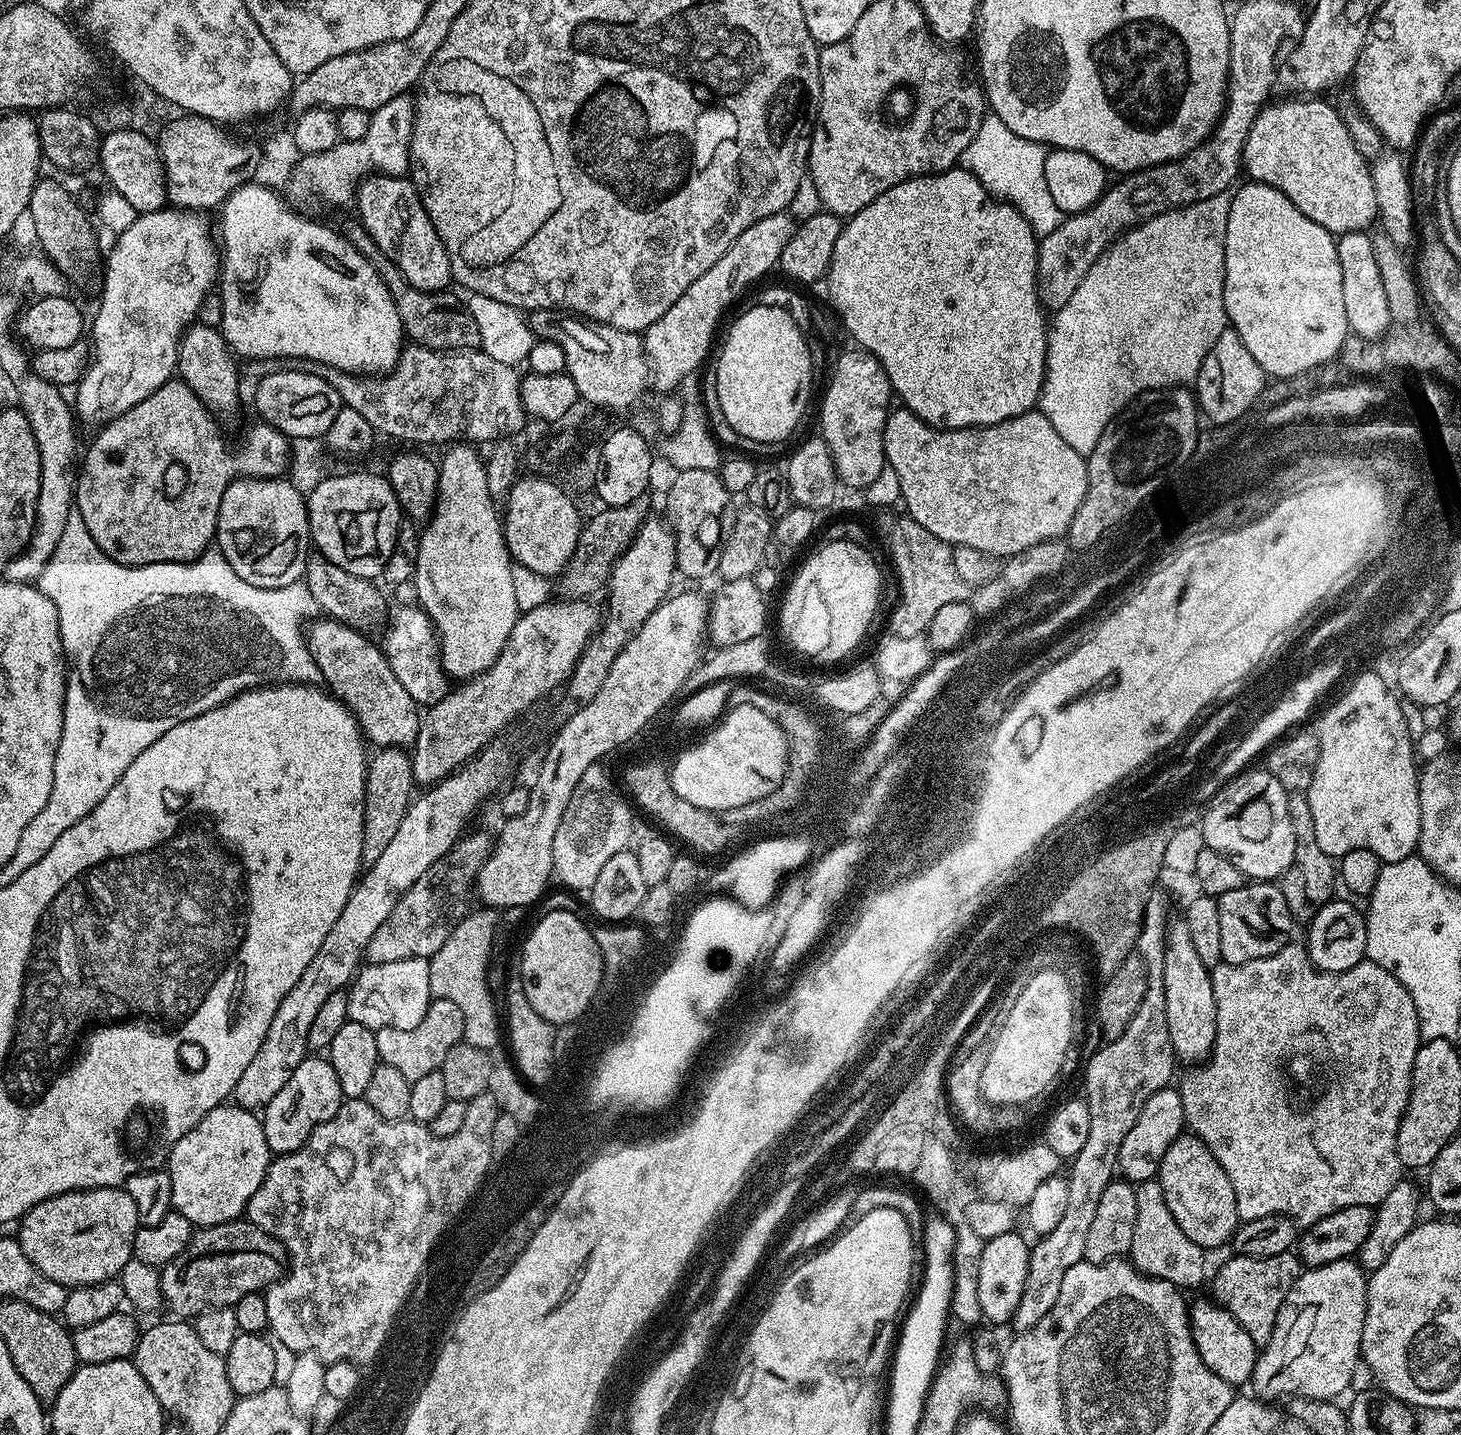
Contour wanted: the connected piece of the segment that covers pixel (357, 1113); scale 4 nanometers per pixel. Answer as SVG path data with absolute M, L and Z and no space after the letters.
M363 1098L345 1099L338 1114L334 1114L330 1122L322 1122L322 1126L314 1129L304 1145L293 1152L277 1155L269 1163L262 1186L258 1186L254 1198L250 1198L246 1218L287 1246L291 1252L290 1270L269 1284L264 1292L271 1335L284 1342L295 1354L312 1353L325 1365L340 1361L372 1360L376 1352L382 1349L381 1340L385 1339L384 1328L388 1328L388 1316L392 1316L392 1312L396 1312L396 1304L404 1300L404 1292L408 1292L408 1284L412 1284L412 1276L416 1276L416 1268L420 1268L420 1260L424 1260L424 1252L428 1252L428 1244L432 1244L436 1228L440 1228L440 1180L436 1180L436 1156L432 1156L432 1140L420 1132L420 1122L411 1118L381 1120L374 1106L367 1104Z

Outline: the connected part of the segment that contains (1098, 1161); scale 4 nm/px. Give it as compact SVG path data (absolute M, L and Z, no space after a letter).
M1152 962L1148 964L1148 985L1146 994L1142 996L1142 1006L1138 1006L1134 1018L1130 1018L1130 1026L1122 1030L1118 1039L1109 1040L1097 1049L1083 1065L1083 1095L1090 1110L1090 1135L1086 1137L1086 1146L1082 1146L1082 1150L1071 1157L1072 1169L1066 1172L1069 1194L1062 1222L1050 1233L1039 1237L1037 1244L1031 1245L1026 1286L1022 1286L1022 1299L1010 1321L1013 1333L1021 1334L1038 1326L1038 1322L1042 1322L1042 1318L1054 1310L1054 1302L1058 1302L1058 1293L1062 1291L1062 1278L1066 1278L1066 1270L1083 1260L1086 1254L1086 1237L1090 1225L1094 1223L1102 1190L1106 1190L1118 1172L1122 1138L1126 1138L1126 1134L1130 1134L1130 1126L1138 1122L1138 1114L1142 1106L1146 1106L1150 1094L1158 1094L1158 1090L1173 1083L1172 1071L1176 1067L1178 1061L1170 1042L1170 1026L1166 1022L1164 966L1163 963Z

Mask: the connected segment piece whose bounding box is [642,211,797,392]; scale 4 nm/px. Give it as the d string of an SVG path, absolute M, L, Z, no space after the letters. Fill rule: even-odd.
M783 211L754 222L750 230L742 230L730 250L726 250L726 254L722 254L722 258L718 258L718 262L714 262L714 266L710 266L710 270L706 270L706 274L702 274L702 278L698 278L698 282L694 282L694 286L690 286L690 290L686 290L686 294L682 294L682 298L678 298L678 302L674 302L674 306L662 314L662 318L658 318L658 322L642 333L653 389L656 387L660 392L668 392L678 387L707 358L720 315L755 280L762 279L771 268L779 265L782 246L790 242L796 225L797 221Z

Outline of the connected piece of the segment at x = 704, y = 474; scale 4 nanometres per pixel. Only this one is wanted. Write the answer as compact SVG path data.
M684 470L677 474L668 494L667 523L676 539L676 570L682 577L689 576L692 580L704 580L707 576L717 575L716 567L720 557L720 545L726 535L724 511L728 508L730 493L723 484L719 471Z

